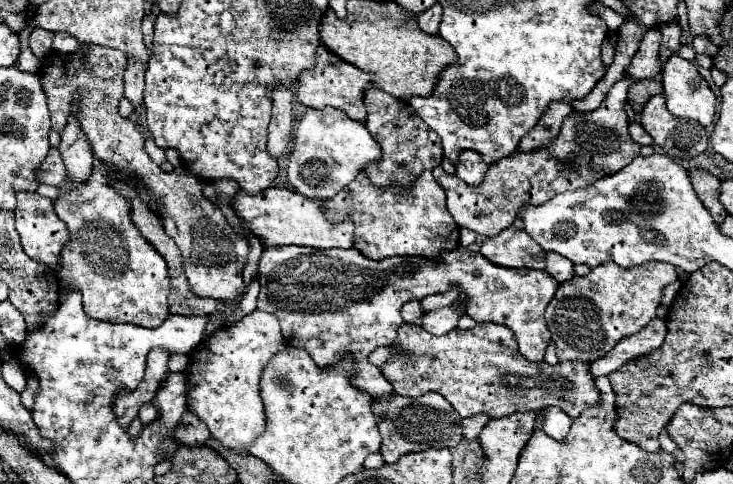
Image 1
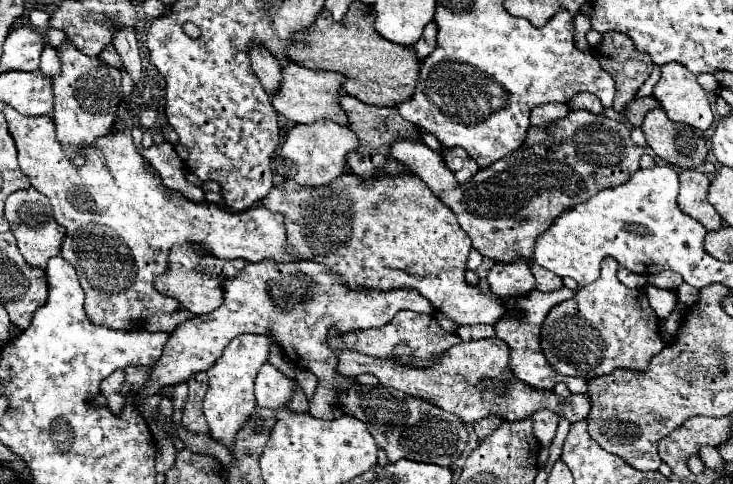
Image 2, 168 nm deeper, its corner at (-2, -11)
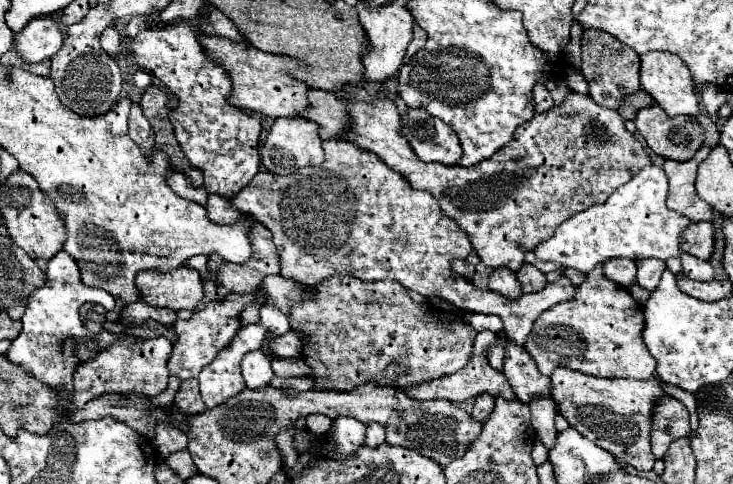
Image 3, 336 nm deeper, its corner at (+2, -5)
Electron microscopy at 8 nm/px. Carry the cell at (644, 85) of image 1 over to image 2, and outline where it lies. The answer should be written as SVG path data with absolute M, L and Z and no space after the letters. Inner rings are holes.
M642 97L642 99L630 101L630 103L626 105L626 109L624 109L624 115L626 115L626 119L628 119L630 125L640 127L642 121L644 121L644 117L646 117L646 113L648 113L650 109L656 109L656 107L660 107L660 103L654 101L654 97Z

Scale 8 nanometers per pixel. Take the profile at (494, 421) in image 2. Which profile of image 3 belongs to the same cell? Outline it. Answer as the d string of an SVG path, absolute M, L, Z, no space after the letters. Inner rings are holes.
M482 393L482 395L478 395L478 397L474 399L472 417L484 423L484 421L490 417L492 409L494 409L494 397L492 397L492 395L488 395L488 393Z

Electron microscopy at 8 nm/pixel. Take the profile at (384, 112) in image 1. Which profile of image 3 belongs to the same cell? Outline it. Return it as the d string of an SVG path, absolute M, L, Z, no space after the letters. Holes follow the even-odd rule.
M308 89L306 113L298 113L298 115L320 125L320 139L322 141L326 141L334 135L338 137L342 131L346 131L350 127L346 103L340 101L330 91Z

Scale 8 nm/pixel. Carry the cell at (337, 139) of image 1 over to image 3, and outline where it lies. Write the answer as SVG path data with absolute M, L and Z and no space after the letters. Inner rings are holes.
M304 117L276 119L260 149L260 157L262 157L262 165L276 175L290 175L294 169L306 165L320 165L324 161L324 149L318 137L318 125Z

